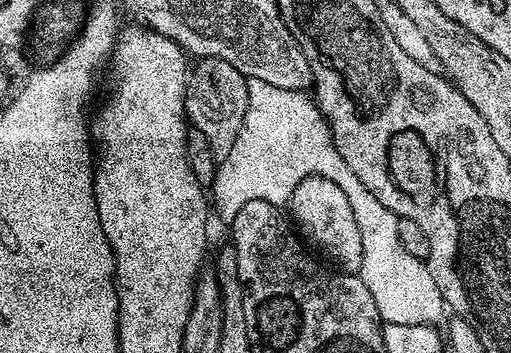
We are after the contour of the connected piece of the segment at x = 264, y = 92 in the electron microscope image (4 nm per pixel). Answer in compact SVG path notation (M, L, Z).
M250 80L246 85L248 90L248 110L244 118L244 126L240 134L235 138L234 145L230 148L228 158L220 164L220 184L222 188L215 187L212 192L212 208L218 211L218 216L226 222L233 221L234 216L248 202L268 202L279 206L285 205L292 198L296 186L304 182L309 176L323 176L340 186L344 194L348 194L348 202L352 204L352 214L356 214L356 222L362 235L362 266L360 275L364 286L372 294L376 302L378 312L387 324L400 322L401 324L432 324L441 325L444 320L444 305L442 295L436 282L432 282L432 274L426 267L425 260L418 260L401 245L397 234L397 222L399 216L390 212L377 200L370 191L348 170L348 162L340 158L340 154L334 145L334 139L330 133L329 126L322 116L317 103L305 91L284 90L280 86L268 86L268 82Z

